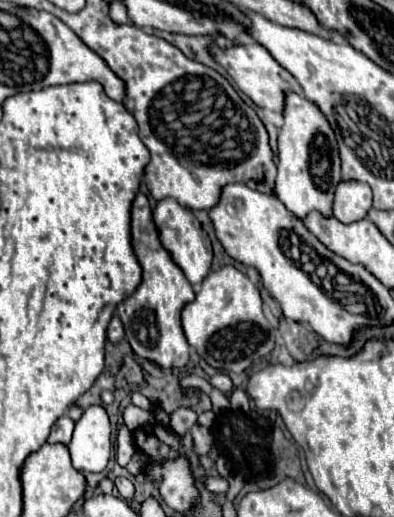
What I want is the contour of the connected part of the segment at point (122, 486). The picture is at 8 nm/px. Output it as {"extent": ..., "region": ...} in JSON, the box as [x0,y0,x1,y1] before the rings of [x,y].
{"extent":[115,477,133,501],"region":[[[117,477],[117,479],[115,479],[115,487],[119,489],[119,495],[121,495],[123,499],[131,501],[131,497],[133,497],[133,485],[131,485],[129,479],[125,479],[125,477]]]}

